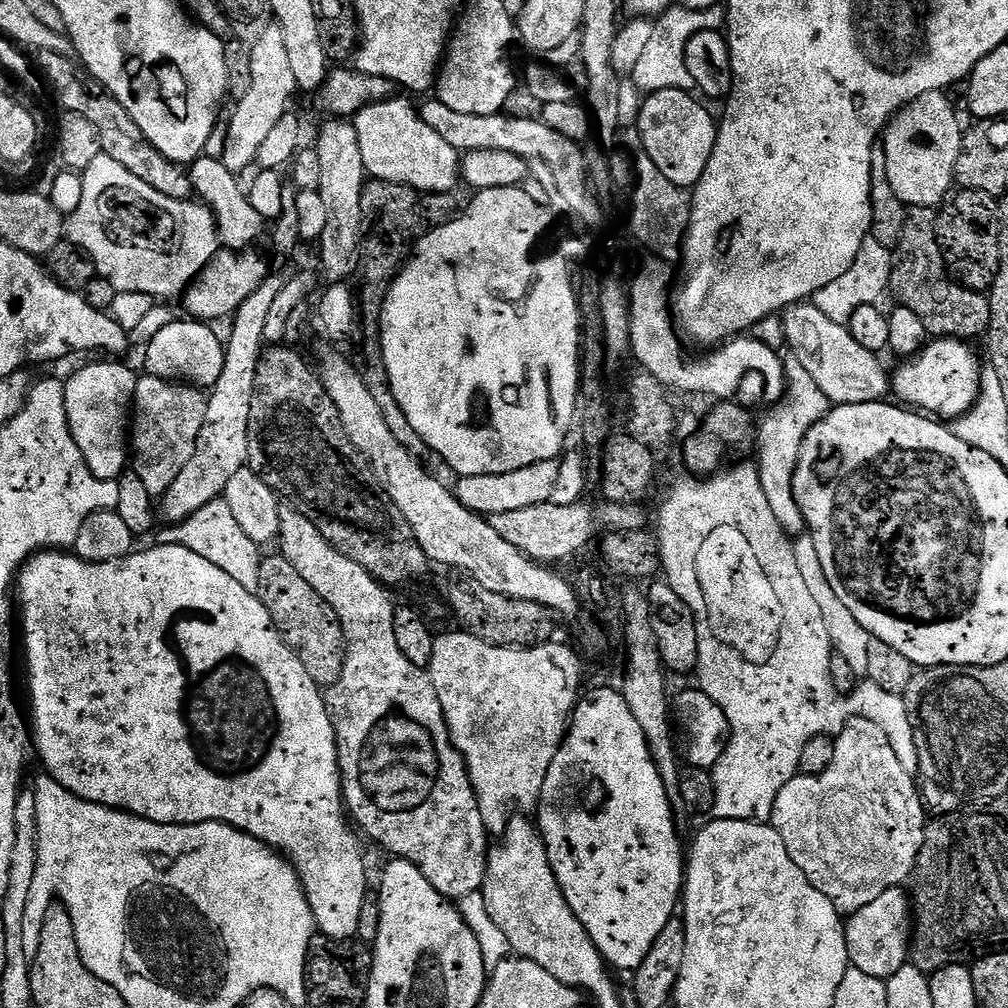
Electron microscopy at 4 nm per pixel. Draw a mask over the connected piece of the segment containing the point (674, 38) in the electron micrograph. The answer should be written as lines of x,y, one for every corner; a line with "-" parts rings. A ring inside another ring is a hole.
717,2
713,8
668,8
654,22
654,33
649,39
649,47
645,48
641,60
630,74
631,80
622,80
618,86
618,118
621,127
635,127
639,123
640,108
643,104
642,93
657,92
658,90
678,88
693,91
696,88
694,78
686,66
686,45
696,32
714,32
723,29
726,24
726,8
-
639,90
642,90
639,92

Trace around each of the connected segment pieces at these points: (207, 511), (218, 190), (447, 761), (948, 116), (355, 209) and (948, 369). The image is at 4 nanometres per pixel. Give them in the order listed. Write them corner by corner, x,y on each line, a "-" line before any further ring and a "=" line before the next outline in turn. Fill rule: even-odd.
222,498
210,501
208,505
180,524
175,532
175,543
194,550
194,554
202,554
202,558
206,558
206,562
214,562
214,566
226,570
226,574
230,574
230,578
234,578
242,586
246,586
246,590
256,593
258,570
262,559
261,545
246,538
242,526
238,526
234,513
230,511
230,506
=
205,154
193,160
190,165
192,191
202,201
205,208
212,212
216,219
216,234
219,243
228,250
248,250
260,235
266,232
266,221
260,217
248,201
245,185
240,185
237,173
225,166
223,159
216,160
211,154
=
291,506
281,507
280,510
279,544
279,555
286,557
290,566
294,566
294,570
298,570
298,574
302,574
302,578
306,578
306,582
310,582
310,586
314,586
314,590
318,590
318,594
322,594
322,598
326,598
326,602
330,602
334,614
338,614
338,622
344,631
346,658
342,666
342,678
338,678
338,682
334,682
334,686
327,689
324,705
328,708
328,717
334,726
336,735
336,753
340,763
344,803
355,827
361,833
364,831
374,843
381,844
386,851
392,852
388,854
401,860
408,860
414,866
418,866
418,870
422,870
422,874
426,874
426,882
430,882
430,886
434,886
434,890
438,890
438,894
442,894
447,900
459,902
464,896
481,891
488,869
490,834
482,822
482,810
478,810
476,792
472,788
464,759
460,756
460,751
452,745
446,718
442,714
442,702
438,702
438,690
434,690
434,682
428,676
427,671
414,666
414,662
410,662
410,658
406,658
406,654
402,654
402,650
398,650
398,642
394,642
394,603
392,604
391,598
387,596
389,593
386,591
385,585
375,580
362,566
358,566
358,562
346,558
346,554
338,554
338,550
334,550
334,546
330,546
330,542
326,542
326,538
322,538
318,526
314,526
314,522
310,522
310,518
306,518
=
947,91
927,92
914,98
889,120
882,133
886,174
890,174
894,194
906,206
935,209
953,191
964,132
948,95
=
328,118
320,128
320,137
314,141
318,158
322,162
320,197
326,205
326,230
318,241
320,264
324,267
325,281
344,282
358,268
357,260
362,234
362,190
366,173
362,152
358,150
358,134
355,123
344,118
=
943,338
933,339
931,342
925,343
924,347
916,353
915,356
905,359
904,364
895,373
890,376
890,392
901,405
911,406
913,409
919,410
924,414
931,414
936,418
944,418
940,416
948,416
947,418
955,418
964,415
972,409
972,403
976,400
977,394
980,392
980,374
982,371
982,360
972,353
973,345
962,340
946,340

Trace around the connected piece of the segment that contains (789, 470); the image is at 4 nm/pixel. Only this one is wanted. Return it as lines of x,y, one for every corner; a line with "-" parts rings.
785,355
783,361
786,381
784,399
779,404
771,405
768,417
762,422
759,421
754,453
756,452
762,490
766,494
770,511
774,513
774,518
778,518
778,526
782,526
787,536
795,538
805,535
806,532
802,510
798,510
798,501
794,499
794,470
798,470
798,454
802,450
806,434
827,414
830,401
826,394
822,394
818,382
810,378
806,366
802,366
796,356

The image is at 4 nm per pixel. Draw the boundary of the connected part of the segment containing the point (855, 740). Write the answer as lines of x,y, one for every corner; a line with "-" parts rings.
856,716
835,737
834,762
822,774
797,774
778,794
774,802
771,825
778,830
794,866
806,874
810,886
822,890
841,914
851,914
870,906
886,890
909,883
922,850
926,827
926,805
917,781
898,762
882,726

